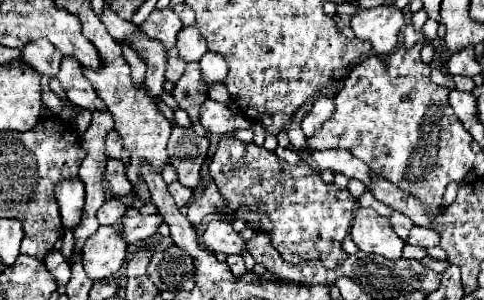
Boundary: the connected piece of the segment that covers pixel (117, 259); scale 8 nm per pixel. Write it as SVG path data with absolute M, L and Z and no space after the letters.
M99 226L99 230L87 238L81 256L85 272L93 282L111 278L127 256L127 244L119 234L119 226Z

